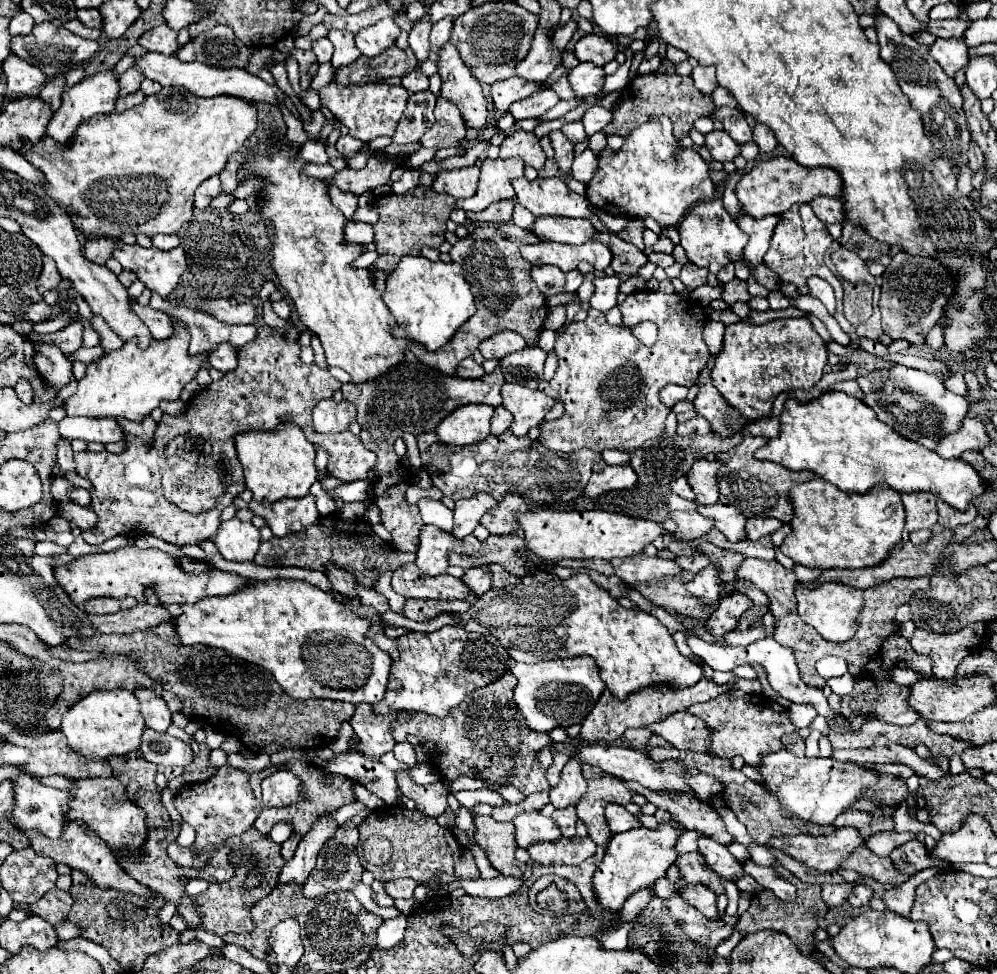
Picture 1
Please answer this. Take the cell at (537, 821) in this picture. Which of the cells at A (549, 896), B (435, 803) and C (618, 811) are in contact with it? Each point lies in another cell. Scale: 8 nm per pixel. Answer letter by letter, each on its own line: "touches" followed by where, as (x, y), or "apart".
A: apart
B: apart
C: apart

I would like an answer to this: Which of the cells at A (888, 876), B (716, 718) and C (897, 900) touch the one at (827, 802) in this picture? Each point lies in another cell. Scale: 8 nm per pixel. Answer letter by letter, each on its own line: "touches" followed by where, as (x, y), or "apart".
A: apart
B: touches (767, 755)
C: apart

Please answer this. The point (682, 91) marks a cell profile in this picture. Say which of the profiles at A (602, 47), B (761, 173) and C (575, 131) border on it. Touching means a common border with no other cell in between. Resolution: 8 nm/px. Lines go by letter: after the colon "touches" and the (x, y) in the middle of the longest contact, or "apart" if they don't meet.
A: apart
B: apart
C: apart

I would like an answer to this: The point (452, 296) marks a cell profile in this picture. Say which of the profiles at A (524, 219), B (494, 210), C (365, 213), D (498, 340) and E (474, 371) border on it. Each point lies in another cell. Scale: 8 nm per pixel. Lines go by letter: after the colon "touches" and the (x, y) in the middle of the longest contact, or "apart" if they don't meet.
A: apart
B: apart
C: apart
D: apart
E: apart

